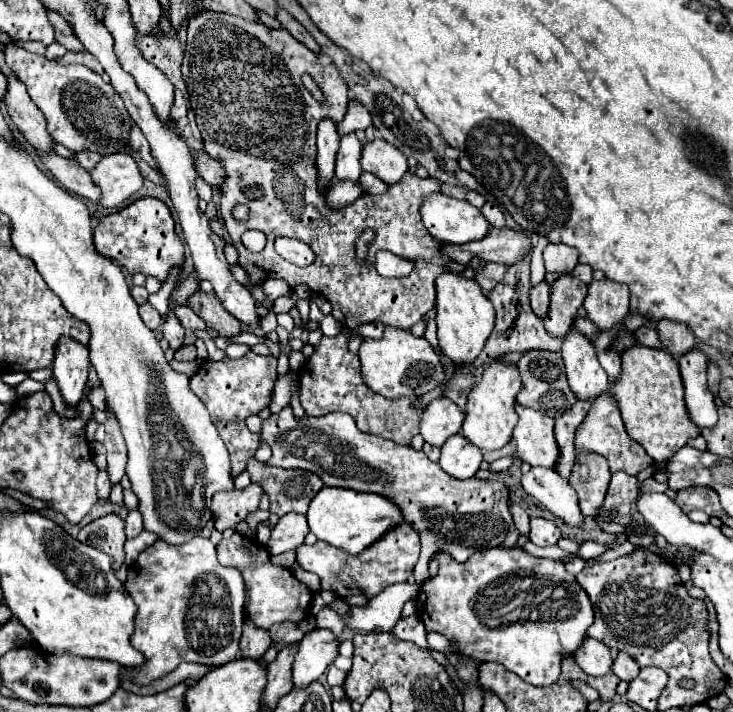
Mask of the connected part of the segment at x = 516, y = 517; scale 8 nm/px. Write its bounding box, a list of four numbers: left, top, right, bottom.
[509,503,529,535]

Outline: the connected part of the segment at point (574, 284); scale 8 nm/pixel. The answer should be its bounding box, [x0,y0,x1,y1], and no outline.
[543,275,587,337]

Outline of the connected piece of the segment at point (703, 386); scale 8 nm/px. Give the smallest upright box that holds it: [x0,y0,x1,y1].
[679,347,717,427]

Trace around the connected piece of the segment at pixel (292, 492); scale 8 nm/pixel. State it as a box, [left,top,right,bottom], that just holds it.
[247,459,323,517]

